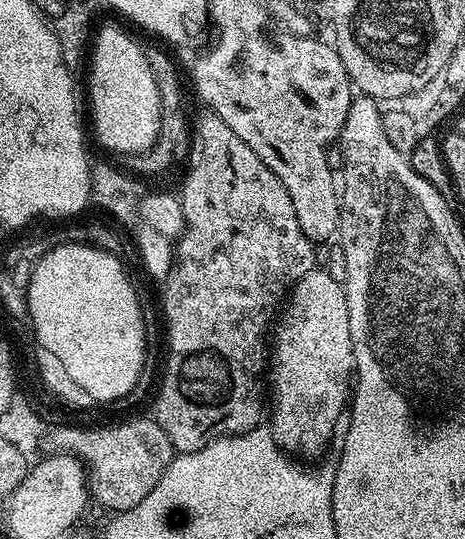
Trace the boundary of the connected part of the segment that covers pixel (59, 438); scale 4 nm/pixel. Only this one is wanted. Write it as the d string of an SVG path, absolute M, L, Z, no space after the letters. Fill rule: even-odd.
M146 417L106 425L103 429L54 429L51 433L49 430L51 450L71 453L85 465L91 498L110 509L111 514L123 513L141 503L174 462L176 450L168 435L164 435L164 427Z

